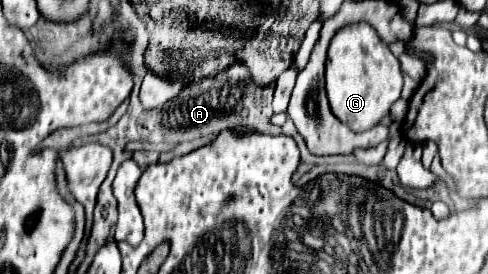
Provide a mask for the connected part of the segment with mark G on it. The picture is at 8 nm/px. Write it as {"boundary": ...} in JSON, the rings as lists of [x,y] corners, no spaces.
{"boundary":[[[350,24],[334,34],[326,54],[326,92],[332,114],[354,132],[366,132],[376,126],[400,98],[400,62],[370,24]]]}

